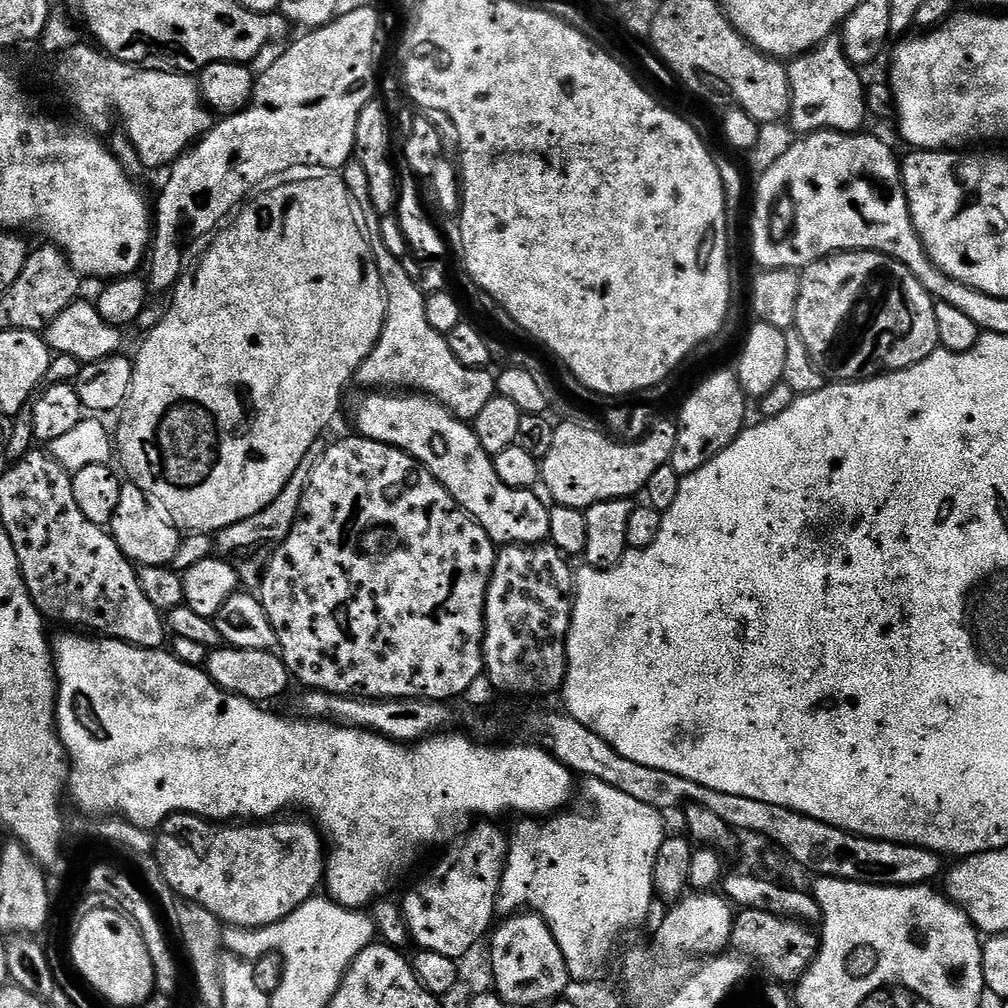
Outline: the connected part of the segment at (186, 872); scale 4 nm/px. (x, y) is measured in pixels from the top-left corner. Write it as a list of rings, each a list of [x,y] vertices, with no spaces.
[[[280,818],[275,822],[244,822],[236,826],[240,828],[212,826],[205,836],[194,837],[192,844],[176,836],[157,835],[154,840],[154,857],[160,867],[159,875],[181,898],[210,910],[210,914],[219,918],[221,925],[233,928],[270,926],[317,895],[324,878],[326,844],[317,825],[307,819],[284,819],[288,818]]]

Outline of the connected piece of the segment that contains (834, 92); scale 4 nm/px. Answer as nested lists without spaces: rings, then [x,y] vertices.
[[[839,39],[823,40],[817,48],[795,57],[787,65],[788,85],[792,91],[790,121],[796,134],[809,132],[859,133],[864,124],[864,116],[869,115],[866,103],[866,84],[860,81],[857,65],[846,58],[844,46]]]

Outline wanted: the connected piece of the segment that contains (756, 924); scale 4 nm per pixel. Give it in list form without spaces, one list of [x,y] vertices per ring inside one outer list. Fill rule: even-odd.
[[[740,910],[736,912],[732,927],[731,947],[751,963],[774,969],[777,976],[781,976],[783,985],[792,986],[816,958],[818,936],[812,932],[815,931],[809,925],[798,924],[794,920],[784,920],[760,910]]]

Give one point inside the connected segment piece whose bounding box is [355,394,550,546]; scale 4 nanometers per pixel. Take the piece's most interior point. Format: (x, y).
(449, 449)

